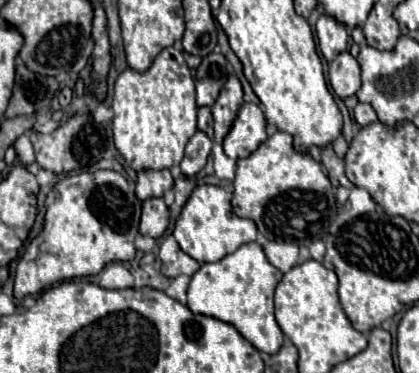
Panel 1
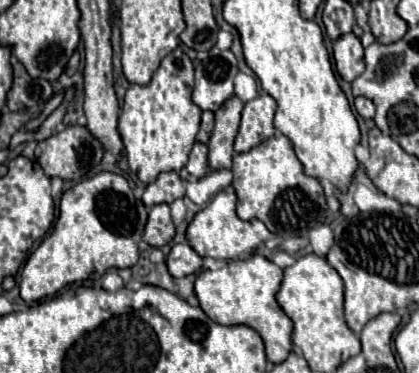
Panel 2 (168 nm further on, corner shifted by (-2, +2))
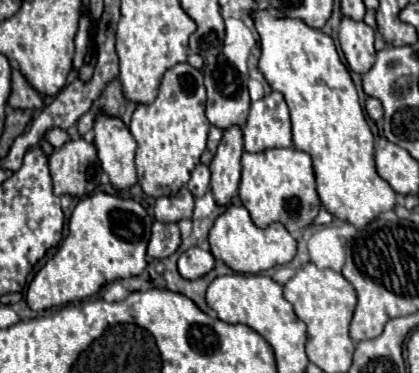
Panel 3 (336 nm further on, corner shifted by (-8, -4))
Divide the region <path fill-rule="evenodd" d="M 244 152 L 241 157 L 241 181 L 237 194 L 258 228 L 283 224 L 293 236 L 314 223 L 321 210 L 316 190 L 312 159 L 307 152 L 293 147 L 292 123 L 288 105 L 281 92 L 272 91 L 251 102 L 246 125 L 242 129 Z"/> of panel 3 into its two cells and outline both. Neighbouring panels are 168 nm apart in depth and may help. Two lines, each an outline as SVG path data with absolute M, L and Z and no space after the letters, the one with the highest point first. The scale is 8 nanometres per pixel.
M272 91L251 102L242 134L245 152L293 146L291 116L284 95Z
M293 146L255 153L244 151L241 166L241 181L237 194L258 228L279 223L293 236L298 236L304 228L314 223L318 211L321 210L321 203L316 190L312 159L307 152Z

